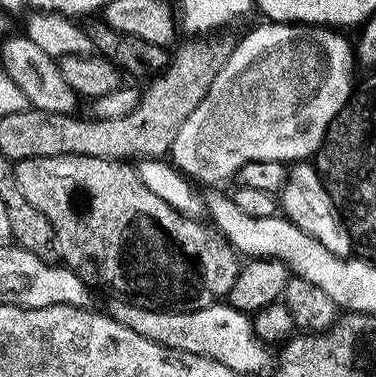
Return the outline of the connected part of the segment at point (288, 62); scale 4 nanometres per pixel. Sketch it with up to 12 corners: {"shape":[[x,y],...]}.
{"shape":[[262,22],[169,152],[221,185],[312,158],[355,51],[337,29]]}

